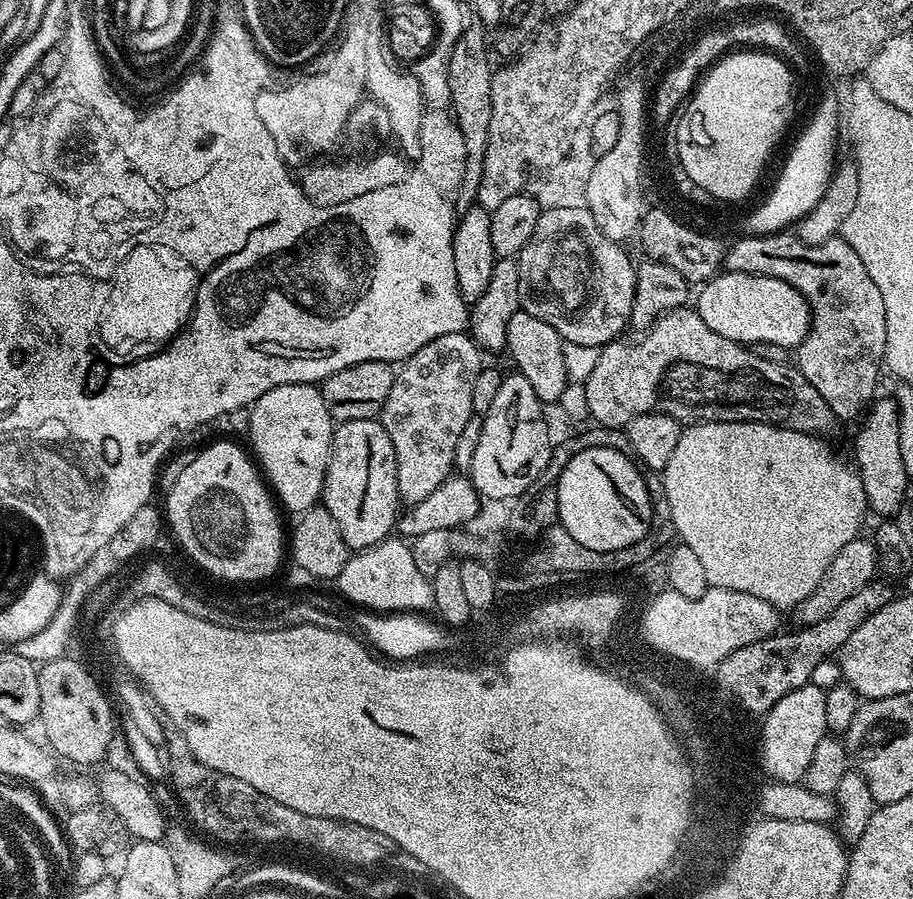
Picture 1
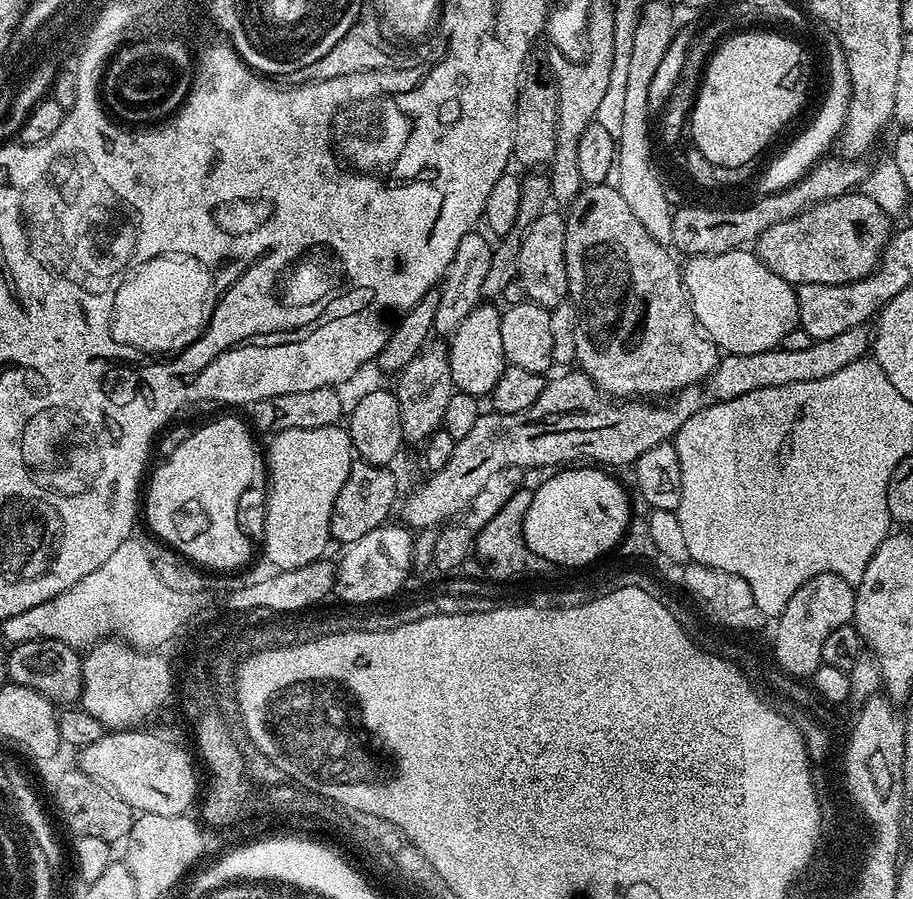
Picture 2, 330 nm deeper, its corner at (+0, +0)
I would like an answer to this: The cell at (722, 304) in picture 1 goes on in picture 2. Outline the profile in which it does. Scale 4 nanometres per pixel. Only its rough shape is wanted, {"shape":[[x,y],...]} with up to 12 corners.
{"shape":[[755,251],[693,256],[696,320],[734,356],[798,327],[793,285]]}

